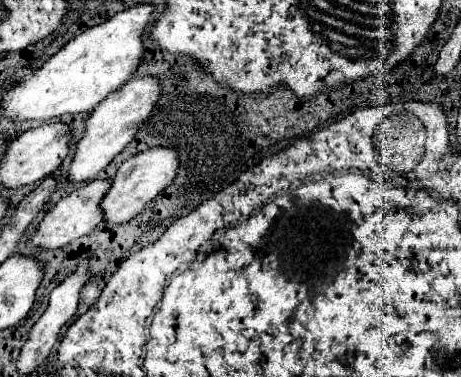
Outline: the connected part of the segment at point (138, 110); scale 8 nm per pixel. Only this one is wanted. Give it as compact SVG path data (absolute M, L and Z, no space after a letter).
M144 76L144 78L132 78L116 96L108 96L108 100L102 100L86 118L84 122L84 132L76 140L76 152L68 168L68 182L78 184L94 178L100 170L104 170L112 158L132 140L132 136L138 130L138 124L144 122L156 102L160 98L160 84L154 76Z

